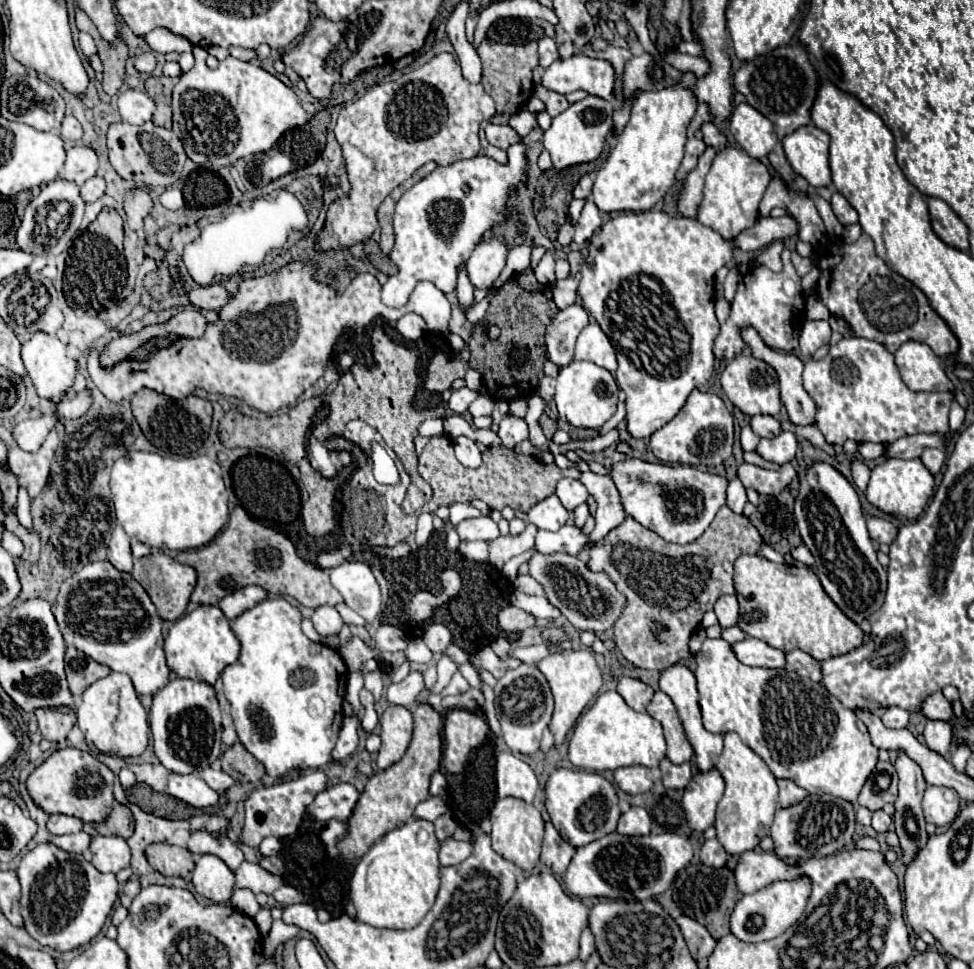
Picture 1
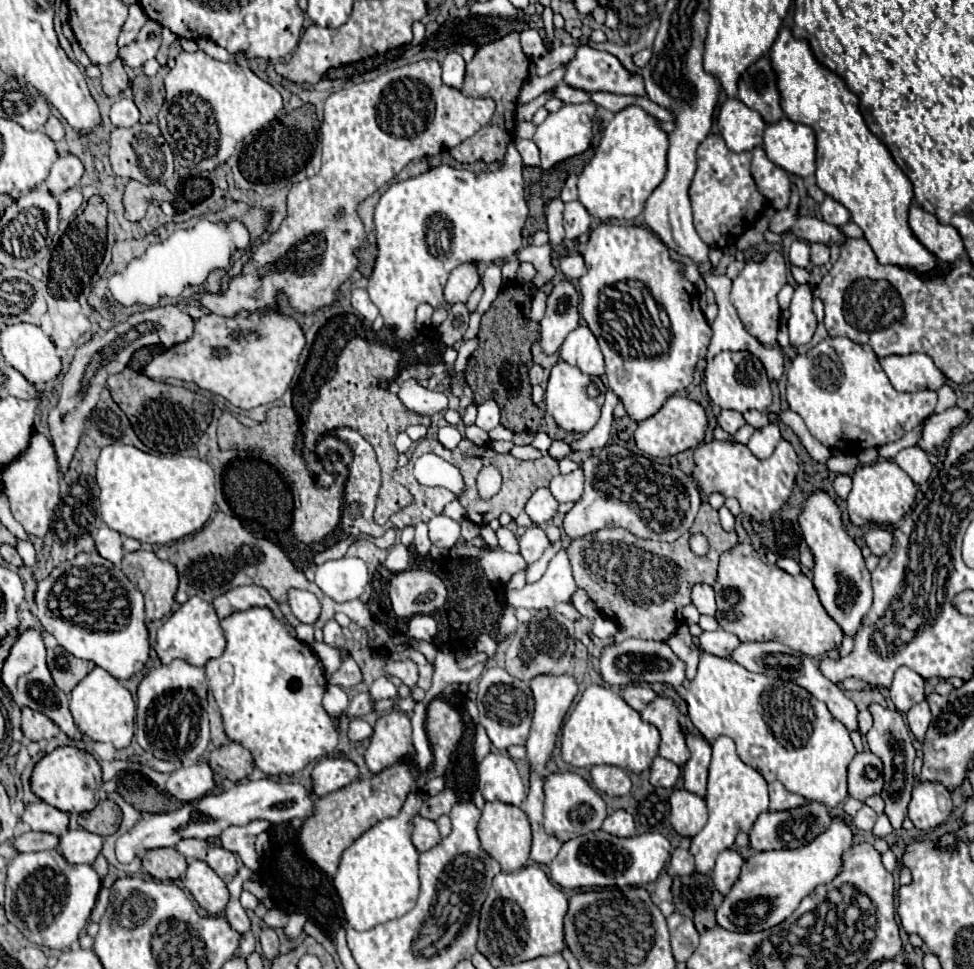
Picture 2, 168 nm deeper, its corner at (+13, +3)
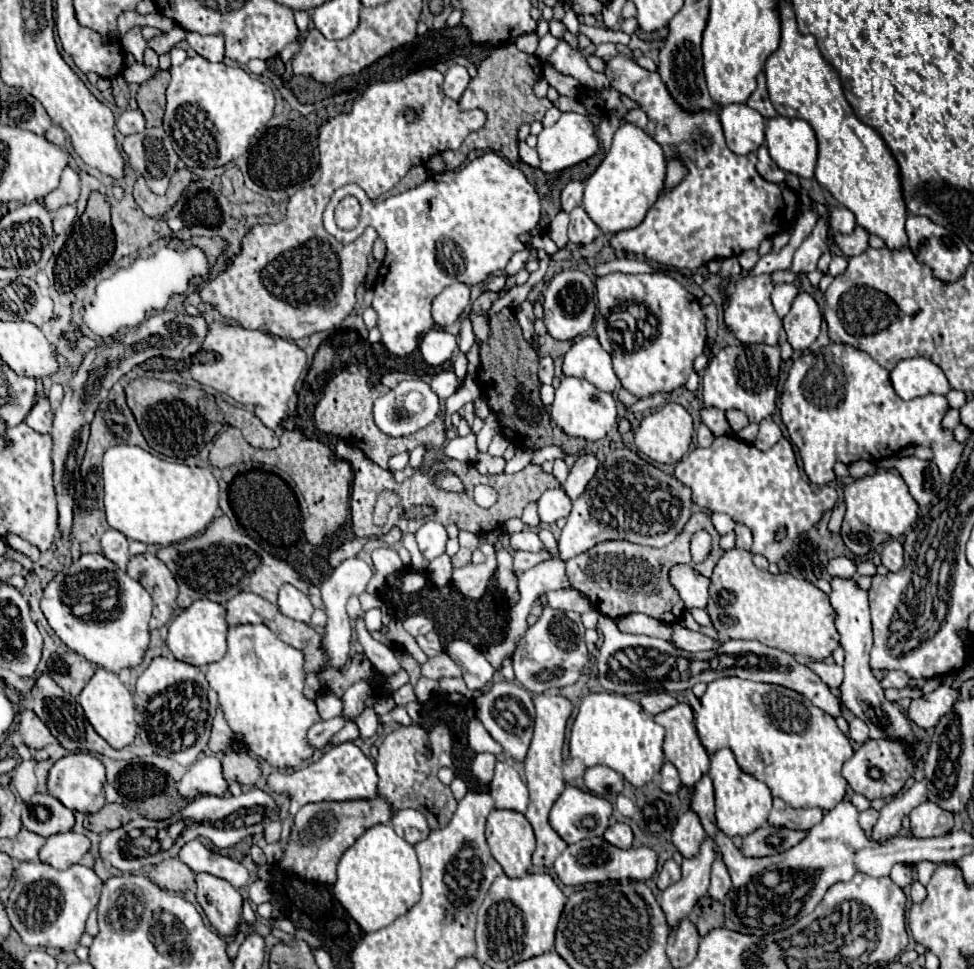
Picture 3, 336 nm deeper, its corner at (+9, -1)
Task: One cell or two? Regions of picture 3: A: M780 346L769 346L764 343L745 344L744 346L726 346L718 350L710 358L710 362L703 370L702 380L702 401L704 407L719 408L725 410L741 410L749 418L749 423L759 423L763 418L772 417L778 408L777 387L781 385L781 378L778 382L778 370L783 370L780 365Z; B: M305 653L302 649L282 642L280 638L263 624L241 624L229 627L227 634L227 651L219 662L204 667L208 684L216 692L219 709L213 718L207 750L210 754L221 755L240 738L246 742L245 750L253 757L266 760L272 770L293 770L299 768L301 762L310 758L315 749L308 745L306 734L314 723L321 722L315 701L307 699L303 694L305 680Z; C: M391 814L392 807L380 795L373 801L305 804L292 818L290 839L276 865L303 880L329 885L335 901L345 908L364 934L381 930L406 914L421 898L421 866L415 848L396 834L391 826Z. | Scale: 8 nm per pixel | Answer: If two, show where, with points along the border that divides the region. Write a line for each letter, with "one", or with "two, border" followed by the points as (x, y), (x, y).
A: one
B: two, border (220, 707), (223, 718), (232, 731), (234, 738)
C: two, border (390, 823), (376, 823), (372, 825), (339, 858), (336, 865), (336, 879), (331, 887)

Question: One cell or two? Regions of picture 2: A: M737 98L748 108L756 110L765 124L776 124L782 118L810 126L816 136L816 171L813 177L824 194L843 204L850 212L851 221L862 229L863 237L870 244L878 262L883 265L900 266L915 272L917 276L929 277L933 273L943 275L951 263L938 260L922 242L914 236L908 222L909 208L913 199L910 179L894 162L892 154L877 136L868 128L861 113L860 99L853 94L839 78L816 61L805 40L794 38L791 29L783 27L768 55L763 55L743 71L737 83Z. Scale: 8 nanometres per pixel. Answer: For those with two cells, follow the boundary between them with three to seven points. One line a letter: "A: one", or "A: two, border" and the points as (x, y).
A: two, border (768, 55), (768, 59), (776, 72), (777, 88), (780, 91), (780, 106), (785, 116)

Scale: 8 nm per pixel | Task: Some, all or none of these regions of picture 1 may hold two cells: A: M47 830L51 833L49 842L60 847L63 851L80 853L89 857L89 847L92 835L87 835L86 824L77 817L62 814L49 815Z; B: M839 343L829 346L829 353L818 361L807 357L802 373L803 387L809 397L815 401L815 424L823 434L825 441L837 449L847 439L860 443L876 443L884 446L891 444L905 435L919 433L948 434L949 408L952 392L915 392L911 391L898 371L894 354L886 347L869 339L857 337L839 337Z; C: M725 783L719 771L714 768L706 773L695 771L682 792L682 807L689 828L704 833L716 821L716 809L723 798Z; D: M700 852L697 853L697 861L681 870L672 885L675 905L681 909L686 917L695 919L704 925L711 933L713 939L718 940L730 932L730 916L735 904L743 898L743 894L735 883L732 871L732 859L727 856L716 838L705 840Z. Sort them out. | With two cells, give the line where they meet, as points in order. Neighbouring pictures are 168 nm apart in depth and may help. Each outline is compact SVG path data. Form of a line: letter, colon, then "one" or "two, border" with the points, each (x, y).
A: two, border (85, 829), (68, 833), (51, 836)
B: one
C: one
D: two, border (698, 860), (712, 867), (728, 865)

